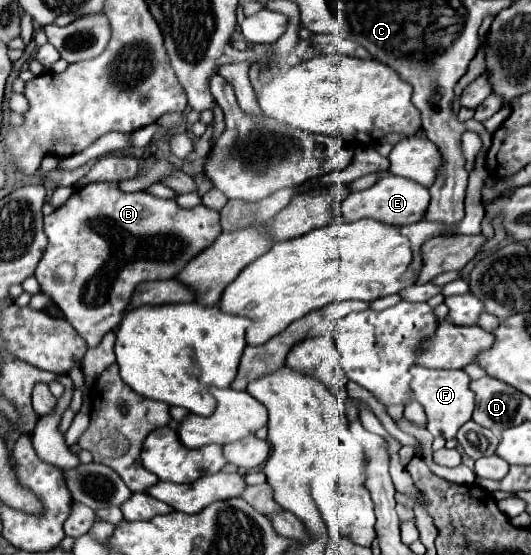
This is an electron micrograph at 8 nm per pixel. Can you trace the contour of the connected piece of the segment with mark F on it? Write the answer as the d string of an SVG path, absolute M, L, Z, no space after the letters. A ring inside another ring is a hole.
M412 366L412 390L416 400L424 406L428 416L428 430L432 436L442 436L444 440L456 438L458 428L472 418L474 394L470 390L470 376L464 370L430 370L424 366Z

